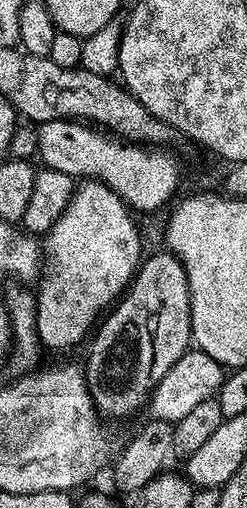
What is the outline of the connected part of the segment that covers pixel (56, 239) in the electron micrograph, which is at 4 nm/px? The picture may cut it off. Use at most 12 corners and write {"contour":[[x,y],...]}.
{"contour":[[96,179],[46,232],[36,338],[89,338],[142,262],[129,204]]}

